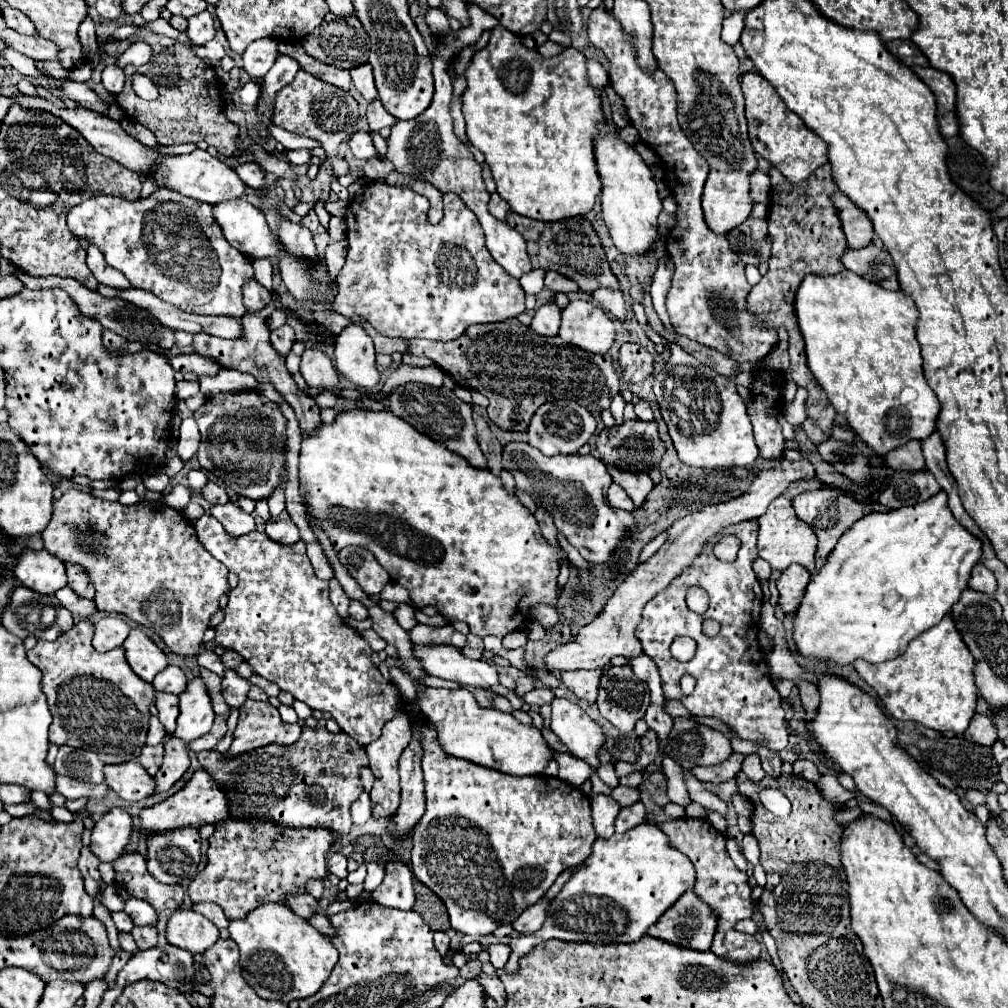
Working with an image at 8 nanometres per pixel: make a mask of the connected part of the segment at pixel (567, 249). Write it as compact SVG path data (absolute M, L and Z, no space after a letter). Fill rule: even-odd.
M507 212L507 224L515 228L527 242L527 252L531 258L533 268L543 268L543 270L555 270L563 276L573 278L581 290L589 292L595 288L619 288L617 278L613 276L607 260L605 260L605 250L587 222L587 218L569 218L561 222L539 222L539 220L529 220L525 216L519 216L515 212Z

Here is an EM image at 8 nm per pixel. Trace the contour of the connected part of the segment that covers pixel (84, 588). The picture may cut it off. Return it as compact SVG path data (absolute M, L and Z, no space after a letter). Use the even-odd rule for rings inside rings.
M65 564L65 570L67 570L67 578L69 578L69 586L81 596L81 598L93 598L95 594L95 586L89 582L89 576L85 574L85 568L83 566L77 566L77 564Z

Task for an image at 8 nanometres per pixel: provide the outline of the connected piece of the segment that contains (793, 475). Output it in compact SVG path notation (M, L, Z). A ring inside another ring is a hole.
M785 450L783 458L779 460L779 466L775 470L759 472L755 476L753 484L749 486L751 488L749 492L745 492L729 502L705 506L705 508L677 520L667 530L667 542L657 550L655 556L651 556L647 562L639 564L637 570L627 576L627 580L609 598L601 616L595 618L589 626L585 626L573 638L573 642L557 646L555 650L551 650L547 654L545 662L547 662L549 670L559 670L559 672L563 672L563 670L595 670L595 668L605 666L613 656L625 656L625 658L639 656L643 650L641 650L641 642L635 638L635 628L641 622L643 606L653 598L653 594L661 592L673 578L677 578L695 560L695 556L699 554L703 544L713 534L723 532L723 528L729 524L759 518L761 514L765 514L771 500L781 496L791 482L801 480L801 478L813 478L813 476L815 476L815 470L807 458L803 458L797 450Z

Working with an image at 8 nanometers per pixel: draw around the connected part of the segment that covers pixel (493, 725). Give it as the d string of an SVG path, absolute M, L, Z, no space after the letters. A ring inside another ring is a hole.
M429 688L421 694L421 712L435 726L439 744L447 754L499 770L509 776L541 776L553 760L553 750L543 740L541 732L531 724L517 722L511 714L495 708L479 708L467 688L445 690Z

